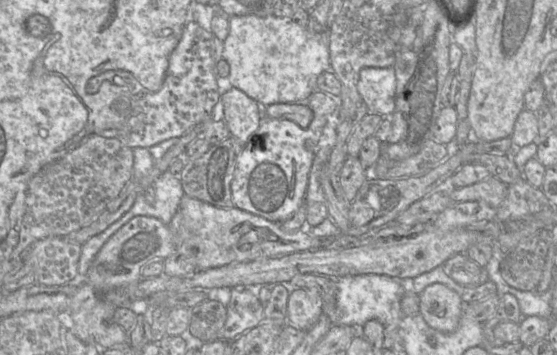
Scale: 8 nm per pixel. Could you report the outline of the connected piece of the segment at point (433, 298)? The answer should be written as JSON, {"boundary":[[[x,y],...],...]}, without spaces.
{"boundary":[[[434,283],[419,294],[419,299],[421,315],[434,330],[452,333],[457,329],[465,304],[457,292]]]}

